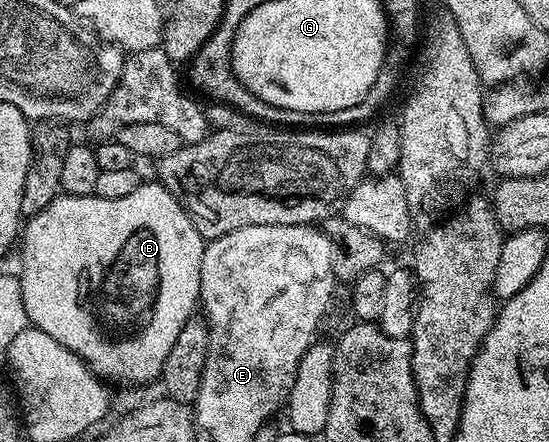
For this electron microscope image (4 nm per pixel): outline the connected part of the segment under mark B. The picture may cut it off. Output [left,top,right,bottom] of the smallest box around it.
[18,181,205,383]

